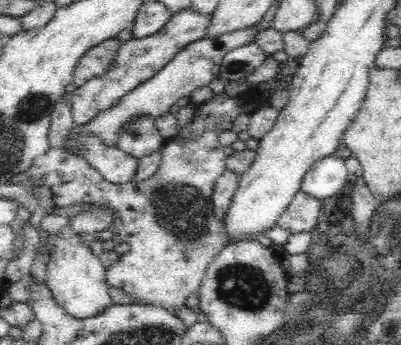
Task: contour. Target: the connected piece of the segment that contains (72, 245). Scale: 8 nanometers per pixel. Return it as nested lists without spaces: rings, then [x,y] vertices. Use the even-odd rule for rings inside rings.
[[[63,227],[57,233],[51,234],[48,263],[46,264],[45,282],[53,294],[53,300],[63,310],[74,318],[90,318],[102,313],[102,310],[112,306],[106,284],[106,268],[89,247],[89,243],[80,238],[77,232],[70,232]]]

